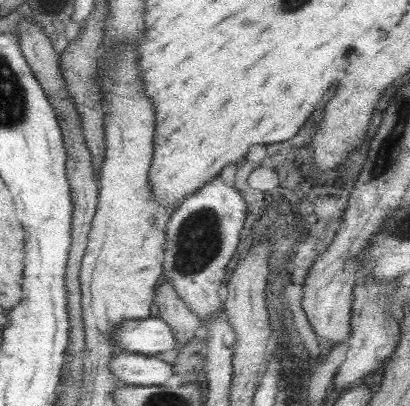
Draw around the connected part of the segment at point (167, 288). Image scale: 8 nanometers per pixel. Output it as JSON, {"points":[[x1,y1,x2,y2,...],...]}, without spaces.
{"points":[[164,281,162,285,155,287,153,304,158,308,160,320,164,321,172,331,176,339,176,350,182,349,197,334,200,334,200,320,182,303,168,282]]}

